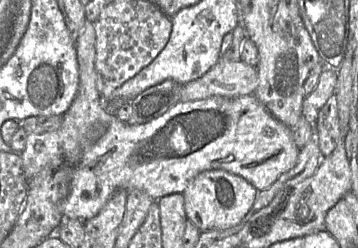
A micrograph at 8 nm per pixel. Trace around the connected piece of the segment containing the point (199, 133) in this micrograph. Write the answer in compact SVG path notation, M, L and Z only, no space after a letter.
M86 20L75 41L75 47L79 86L70 108L62 115L63 120L57 130L42 134L27 134L25 148L20 153L25 178L30 181L52 161L64 161L62 142L65 139L81 139L95 123L101 123L106 127L105 134L84 151L74 167L69 193L62 203L64 216L81 221L91 219L119 189L126 191L138 189L148 194L154 201L169 194L183 193L189 183L206 170L222 169L239 175L261 191L270 187L280 175L295 165L300 149L293 141L292 129L277 120L254 94L237 98L212 96L195 101L180 101L162 116L139 125L119 121L113 112L108 111L108 102L96 87L95 30L92 22Z

